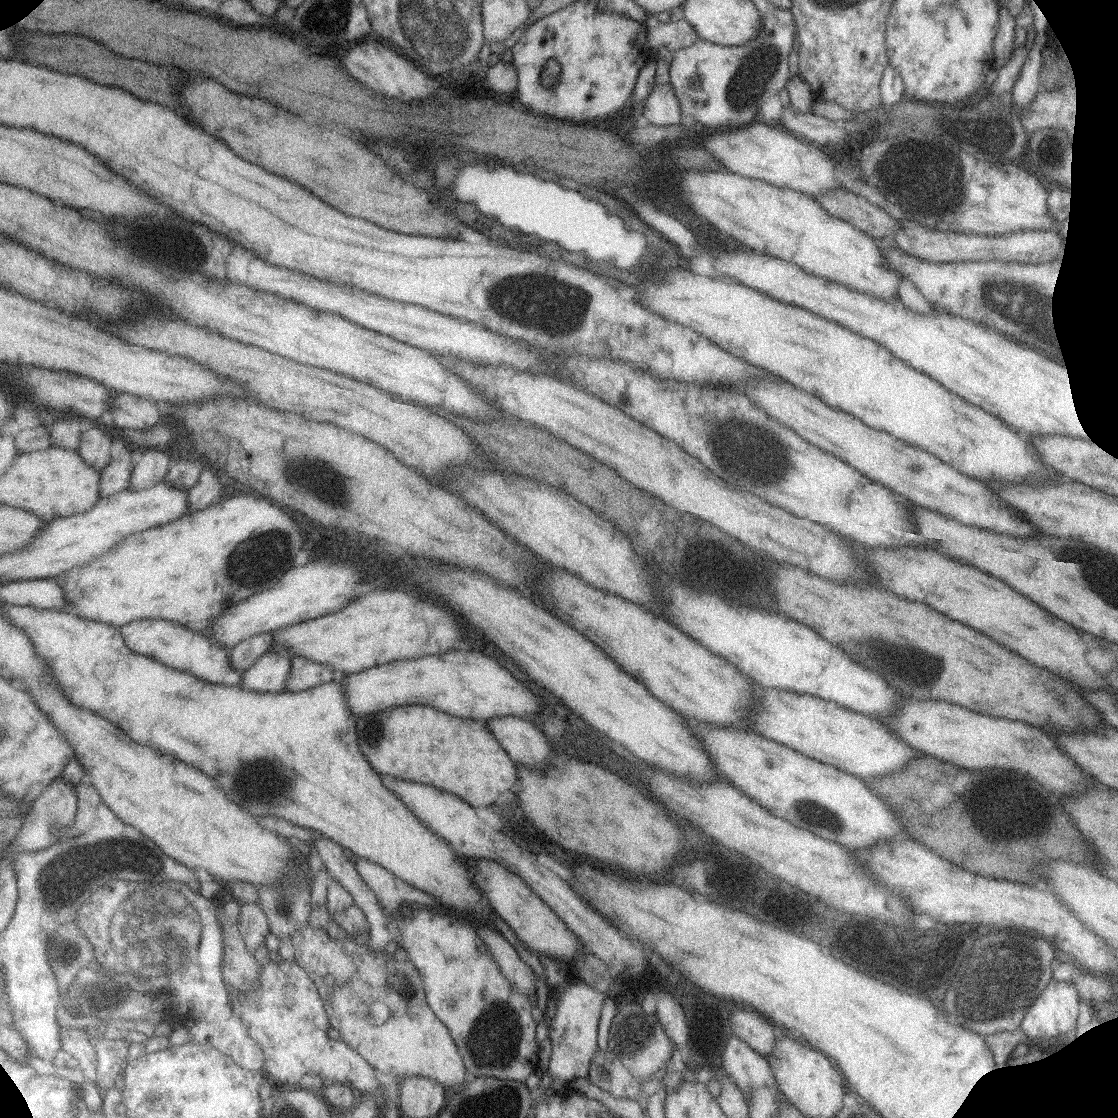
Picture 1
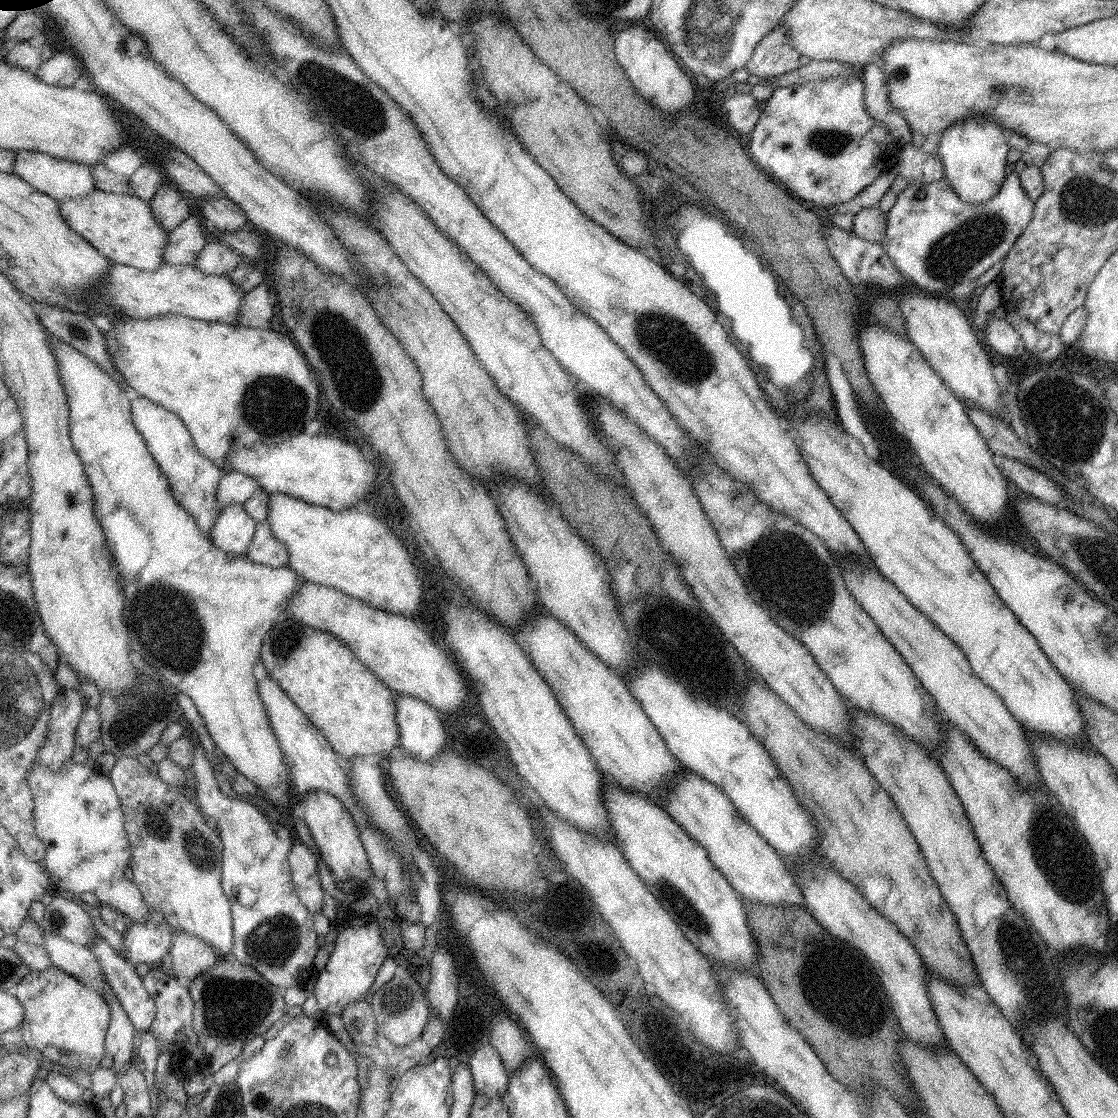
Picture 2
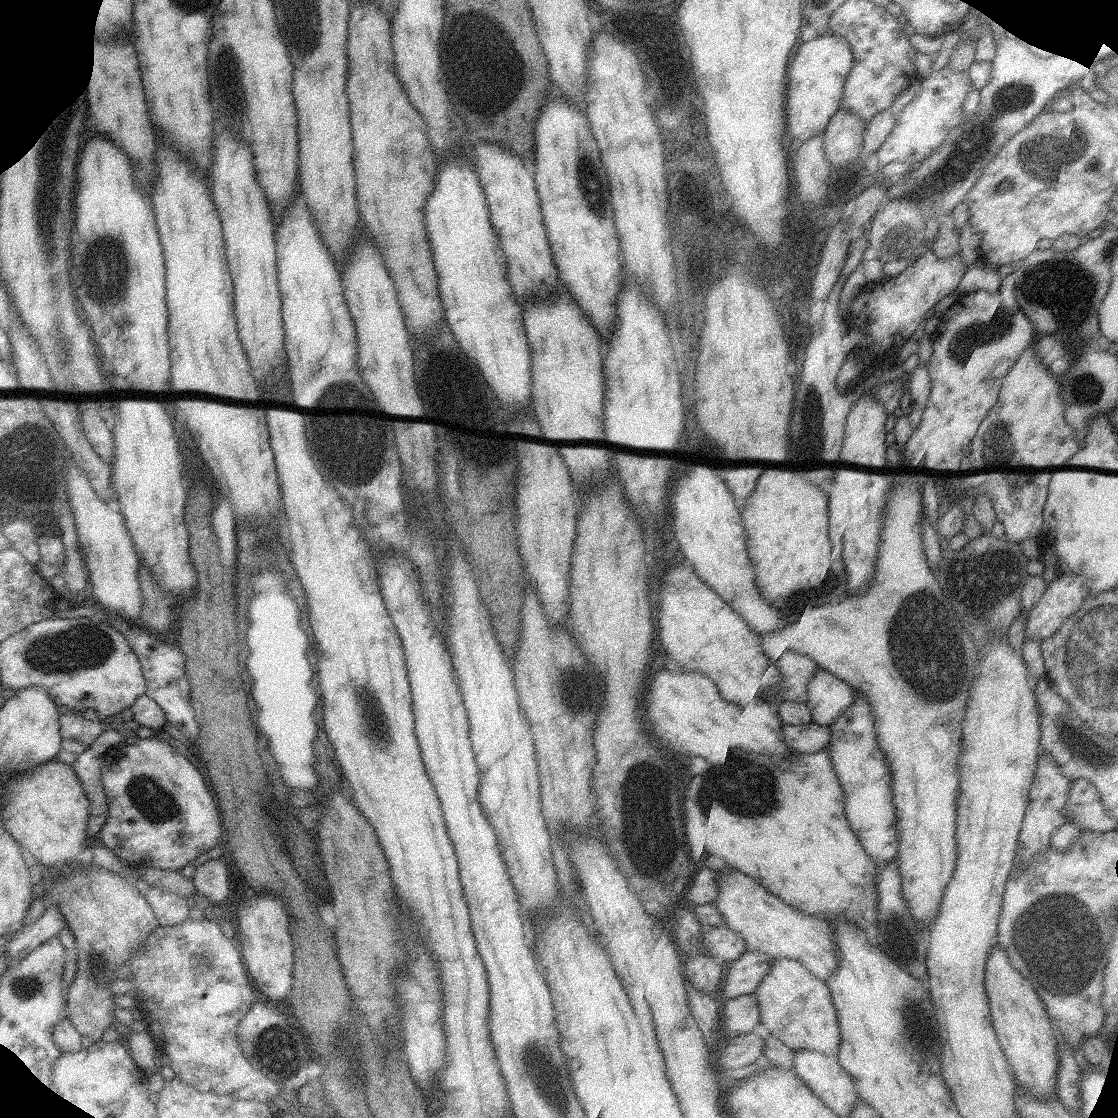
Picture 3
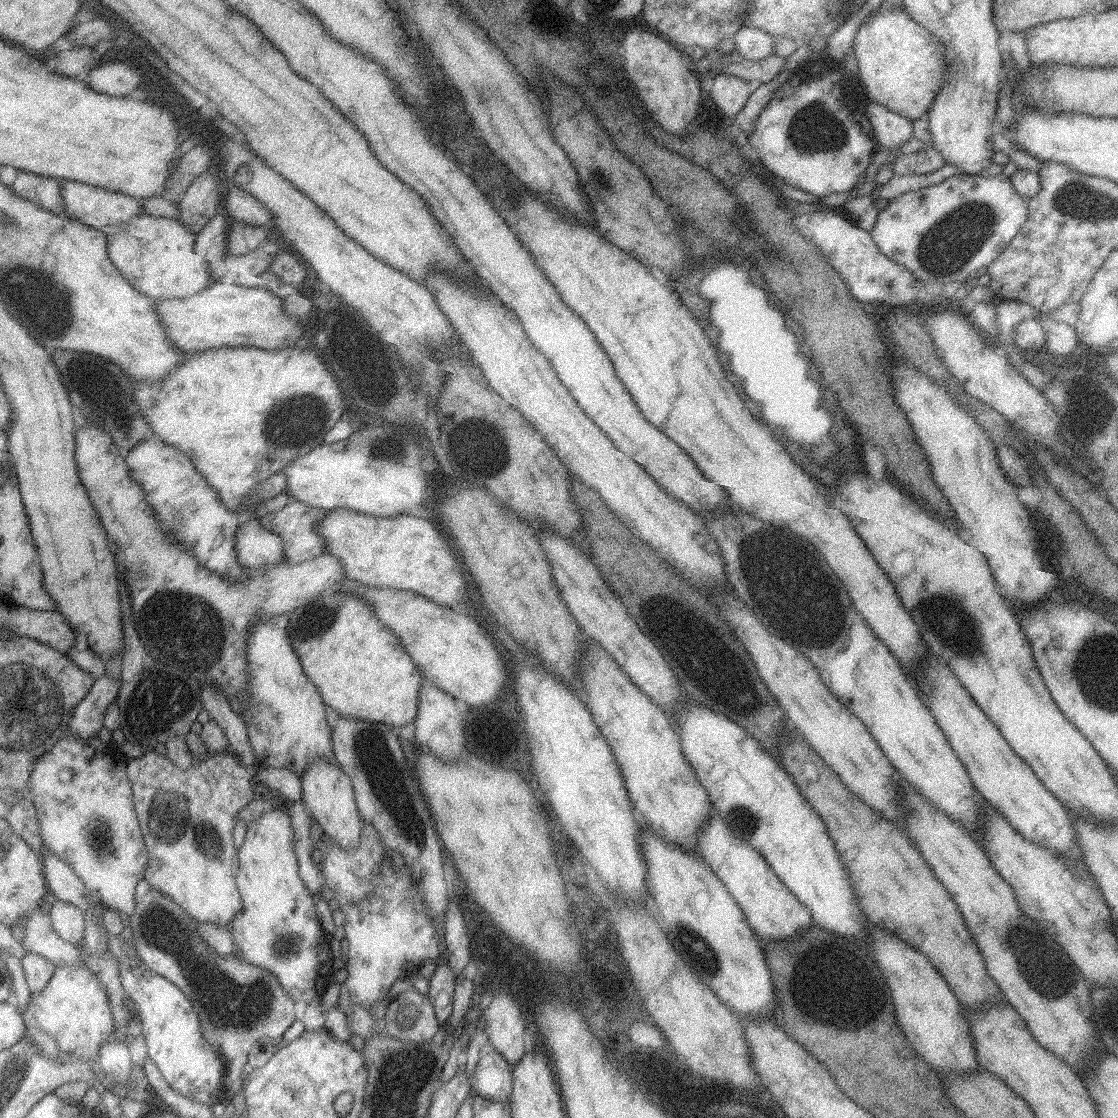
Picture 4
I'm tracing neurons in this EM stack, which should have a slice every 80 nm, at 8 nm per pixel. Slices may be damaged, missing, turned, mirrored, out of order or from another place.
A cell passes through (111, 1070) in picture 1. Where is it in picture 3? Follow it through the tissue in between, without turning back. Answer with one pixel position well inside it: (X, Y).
(1115, 662)

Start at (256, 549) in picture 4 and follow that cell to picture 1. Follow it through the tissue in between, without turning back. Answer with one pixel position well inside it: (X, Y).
(269, 674)

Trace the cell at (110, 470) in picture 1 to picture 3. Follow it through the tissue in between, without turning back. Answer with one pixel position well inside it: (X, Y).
(742, 976)

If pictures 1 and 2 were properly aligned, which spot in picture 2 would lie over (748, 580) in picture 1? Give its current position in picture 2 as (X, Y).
(706, 658)

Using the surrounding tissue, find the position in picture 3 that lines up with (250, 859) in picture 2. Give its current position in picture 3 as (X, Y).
(958, 411)

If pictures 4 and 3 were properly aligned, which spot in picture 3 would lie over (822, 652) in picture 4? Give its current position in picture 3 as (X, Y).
(346, 373)

